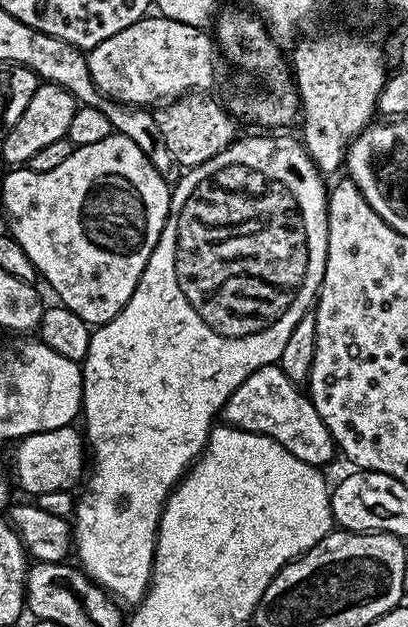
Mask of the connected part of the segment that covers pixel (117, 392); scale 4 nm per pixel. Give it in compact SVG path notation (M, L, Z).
M260 132L257 138L237 137L218 156L210 156L197 166L187 167L177 182L171 187L172 199L168 205L168 219L158 236L158 244L154 252L150 252L150 260L138 280L138 288L134 288L134 296L122 308L114 320L97 326L92 331L88 355L82 363L84 376L84 404L82 407L83 433L90 447L90 473L83 483L82 491L76 500L74 515L74 558L79 569L83 570L92 581L107 590L113 598L121 603L143 602L149 586L152 585L152 565L156 555L156 534L160 531L160 517L164 505L168 502L173 489L180 479L192 469L192 463L204 453L204 445L208 435L212 433L218 415L223 411L226 400L254 372L263 366L279 363L282 348L286 348L286 340L290 340L290 332L294 332L294 324L302 320L304 314L313 309L320 285L326 272L326 256L328 255L328 192L324 186L325 175L312 162L299 137L287 138L284 132Z

